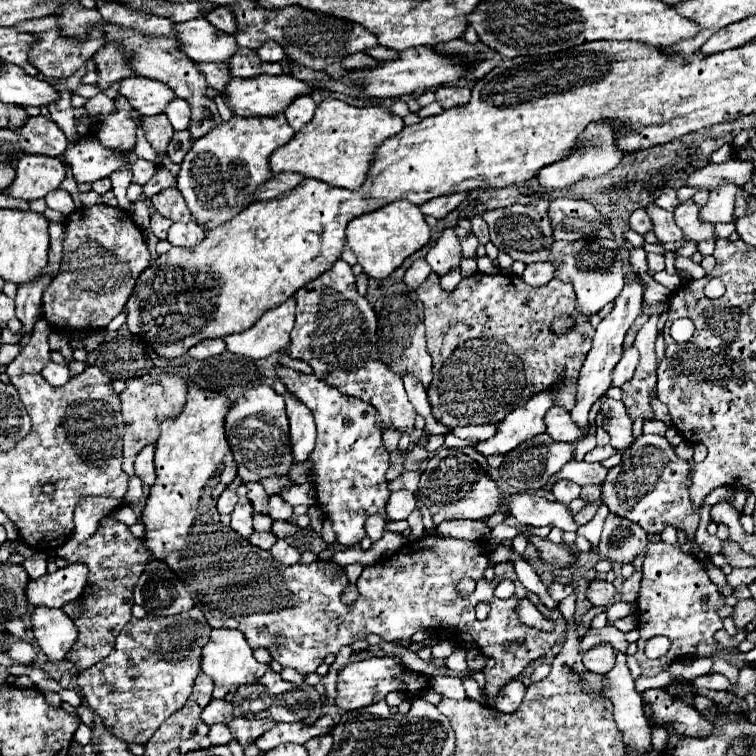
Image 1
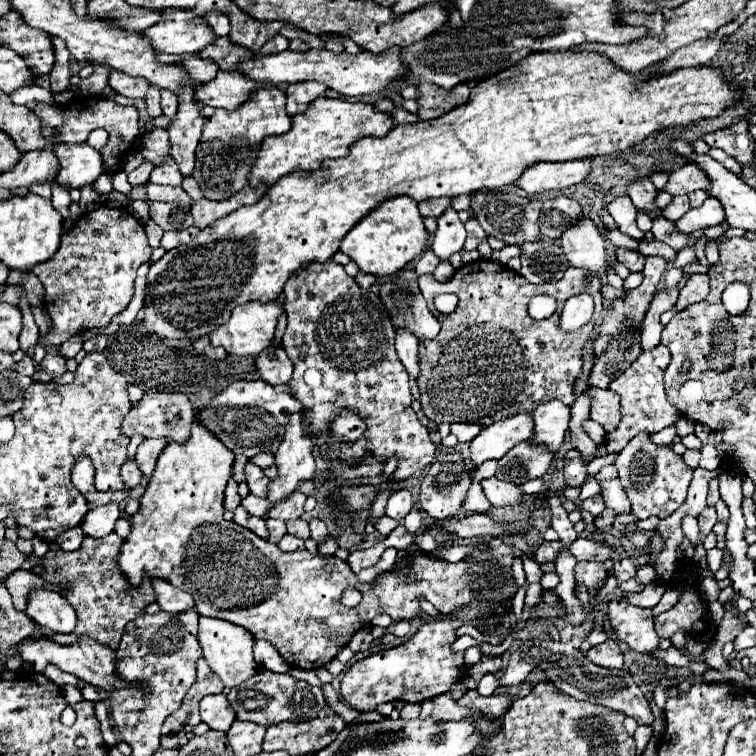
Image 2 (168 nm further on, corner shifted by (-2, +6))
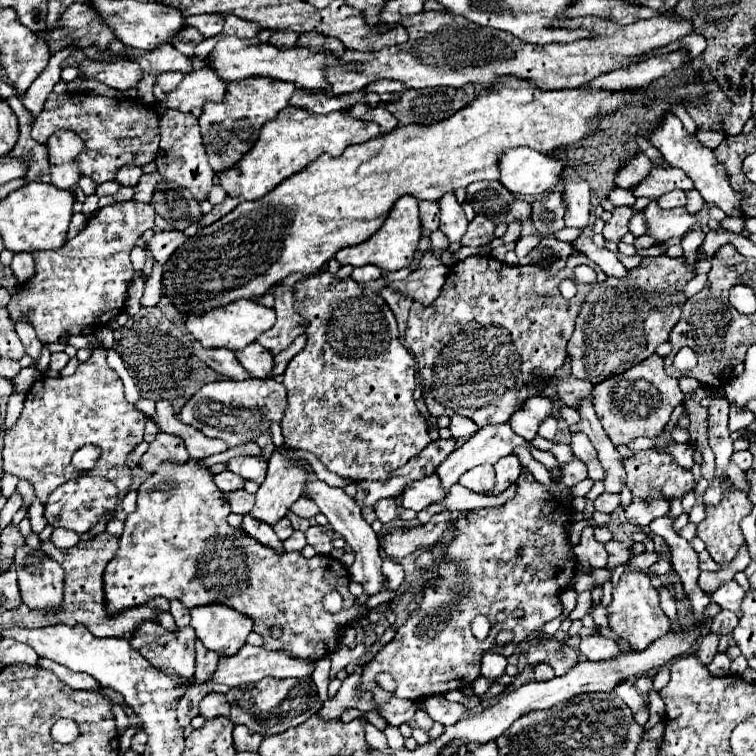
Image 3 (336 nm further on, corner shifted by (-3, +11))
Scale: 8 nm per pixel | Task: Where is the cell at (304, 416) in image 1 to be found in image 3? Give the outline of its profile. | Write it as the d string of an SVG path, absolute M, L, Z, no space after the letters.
M279 449L271 455L267 477L255 493L255 505L249 515L267 525L287 517L289 507L301 497L307 481L307 465L291 461L291 453L295 451Z

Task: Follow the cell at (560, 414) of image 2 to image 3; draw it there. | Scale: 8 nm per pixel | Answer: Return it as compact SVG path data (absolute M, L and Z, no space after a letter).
M535 395L535 397L529 397L521 409L517 409L513 415L511 415L511 429L513 433L517 433L519 437L531 441L535 435L537 435L537 429L539 429L539 423L553 415L553 401L541 397L541 395Z

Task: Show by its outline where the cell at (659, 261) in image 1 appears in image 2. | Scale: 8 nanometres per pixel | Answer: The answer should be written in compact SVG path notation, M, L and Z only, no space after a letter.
M646 256L646 264L644 264L644 280L638 288L626 292L624 300L614 300L612 302L612 312L608 316L602 318L602 324L598 326L598 336L594 340L594 368L590 372L588 382L596 388L608 388L610 382L622 374L632 362L634 358L638 358L640 350L640 322L648 310L648 304L656 292L656 286L660 284L662 276L666 272L666 260L662 256Z

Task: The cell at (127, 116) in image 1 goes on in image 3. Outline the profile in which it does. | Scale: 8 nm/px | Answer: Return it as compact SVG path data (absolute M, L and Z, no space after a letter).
M81 91L51 93L45 101L45 109L33 123L31 137L45 143L45 139L59 129L73 131L83 139L85 149L77 157L79 171L95 183L113 181L123 165L131 163L143 167L155 161L159 151L159 115L155 109L139 103L137 99L109 99Z

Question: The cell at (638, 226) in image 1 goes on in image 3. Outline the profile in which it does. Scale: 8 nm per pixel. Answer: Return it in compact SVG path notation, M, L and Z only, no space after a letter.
M635 213L629 221L629 233L633 233L635 237L641 237L645 233L645 223L643 223L643 215Z

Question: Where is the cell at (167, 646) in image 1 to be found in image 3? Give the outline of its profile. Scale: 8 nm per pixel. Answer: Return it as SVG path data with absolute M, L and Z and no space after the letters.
M145 621L139 625L129 643L147 659L155 669L167 675L193 677L195 673L195 631L191 627L177 629L175 633L163 629L159 623Z

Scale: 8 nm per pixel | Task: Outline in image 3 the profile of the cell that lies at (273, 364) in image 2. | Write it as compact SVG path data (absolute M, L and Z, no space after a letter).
M251 343L243 351L235 351L235 357L251 373L251 377L265 377L273 369L273 355L259 343Z

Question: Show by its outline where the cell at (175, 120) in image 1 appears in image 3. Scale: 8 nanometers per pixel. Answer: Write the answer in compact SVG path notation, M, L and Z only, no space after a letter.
M159 73L157 75L157 81L155 81L155 87L153 87L153 93L155 93L155 99L163 99L167 93L171 93L179 83L183 81L183 73Z

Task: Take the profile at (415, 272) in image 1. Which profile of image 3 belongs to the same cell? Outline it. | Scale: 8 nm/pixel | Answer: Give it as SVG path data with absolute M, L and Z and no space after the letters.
M433 231L431 233L431 243L433 243L433 253L435 255L441 255L443 251L449 249L449 241L447 241L447 237L441 231Z

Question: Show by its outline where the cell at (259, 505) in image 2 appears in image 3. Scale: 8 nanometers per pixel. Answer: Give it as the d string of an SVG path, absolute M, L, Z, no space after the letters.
M245 489L241 491L231 491L231 493L223 493L223 499L231 505L233 513L249 513L253 507L253 495L247 493Z

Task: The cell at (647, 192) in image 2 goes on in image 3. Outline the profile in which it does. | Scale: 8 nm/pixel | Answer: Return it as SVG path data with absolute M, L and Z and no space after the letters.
M637 153L635 157L631 157L627 163L621 165L621 169L617 171L617 177L615 177L615 187L621 187L621 189L633 189L637 183L641 183L647 173L651 171L651 161L643 155L643 153Z

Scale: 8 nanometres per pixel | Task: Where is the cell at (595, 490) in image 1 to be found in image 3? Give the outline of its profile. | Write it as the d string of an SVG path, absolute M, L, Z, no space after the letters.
M603 493L593 503L595 503L597 511L601 511L601 513L613 513L619 507L619 495L615 495L615 493Z

